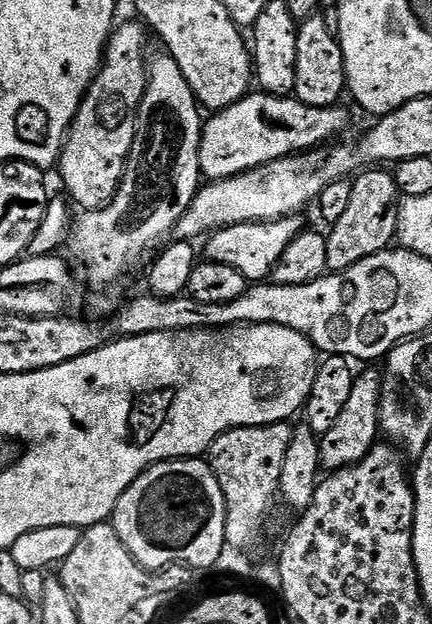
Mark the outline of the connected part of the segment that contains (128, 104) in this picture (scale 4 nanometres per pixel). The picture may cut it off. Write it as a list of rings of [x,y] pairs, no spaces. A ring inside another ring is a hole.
[[[121,22],[108,38],[104,62],[100,65],[96,80],[84,94],[78,113],[73,117],[68,135],[64,138],[64,148],[60,151],[60,179],[68,190],[67,198],[75,206],[77,203],[81,212],[98,211],[115,197],[120,182],[124,180],[124,166],[134,145],[136,114],[148,87],[150,62],[149,32],[143,22],[135,22]]]

